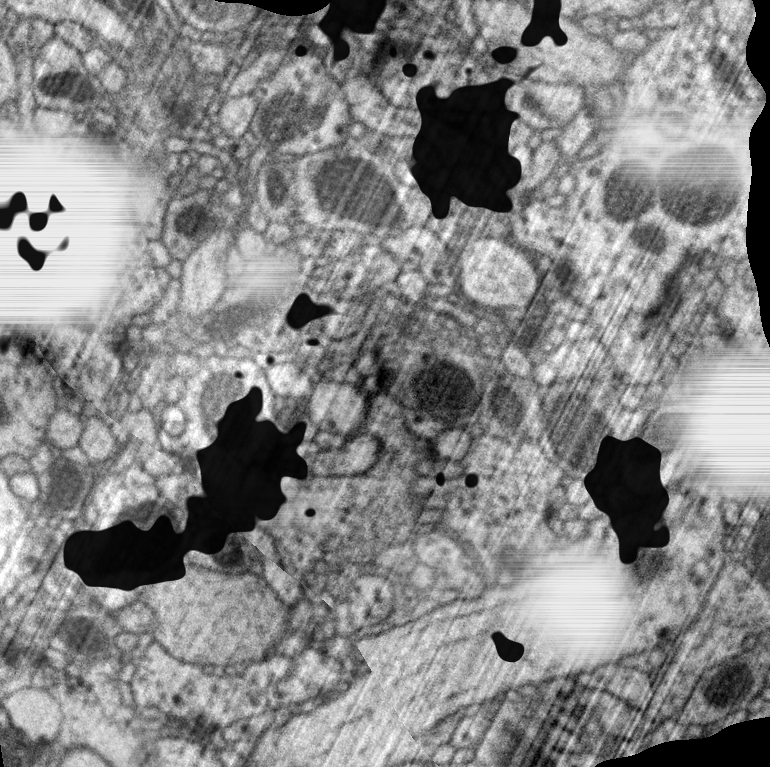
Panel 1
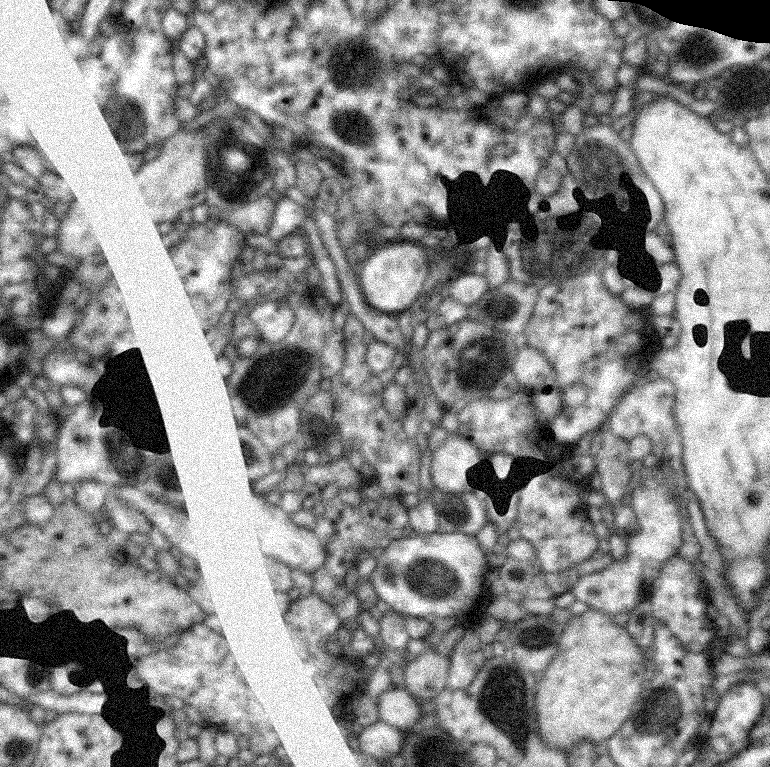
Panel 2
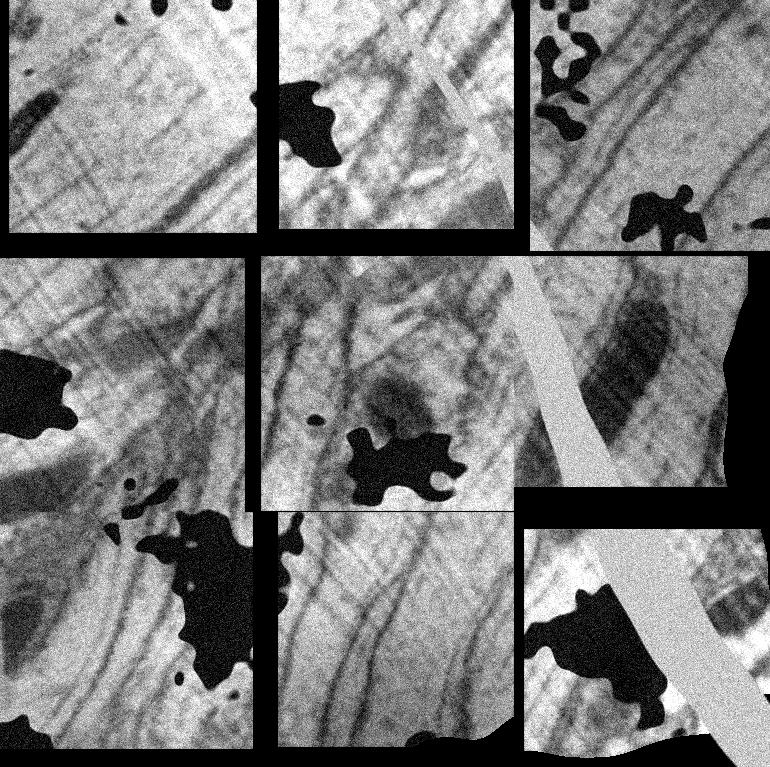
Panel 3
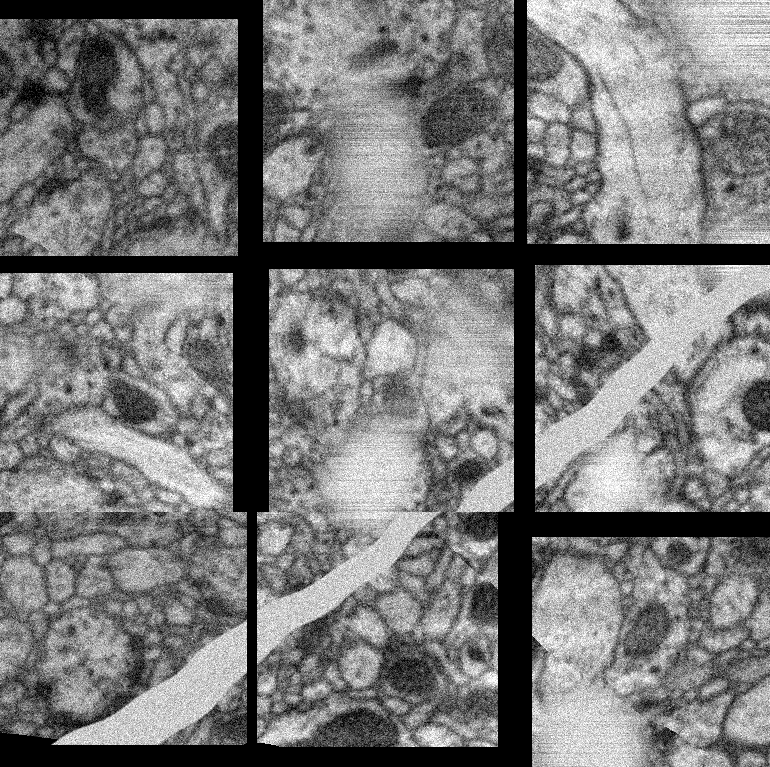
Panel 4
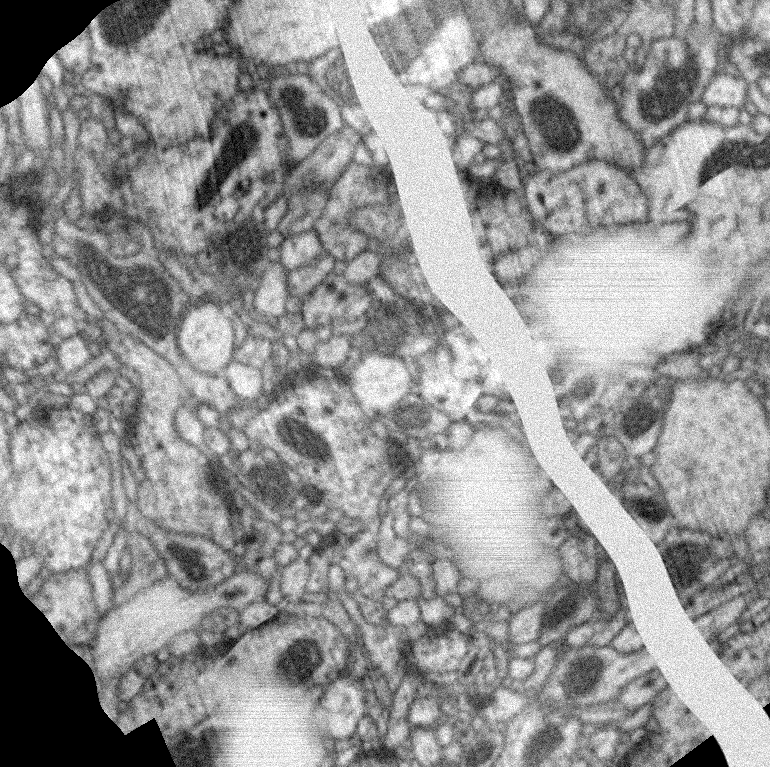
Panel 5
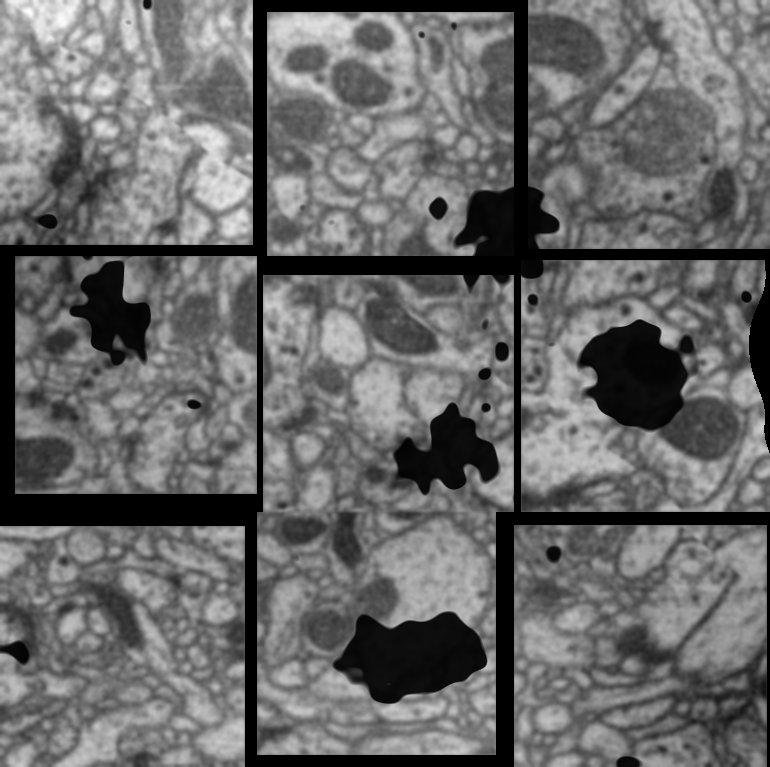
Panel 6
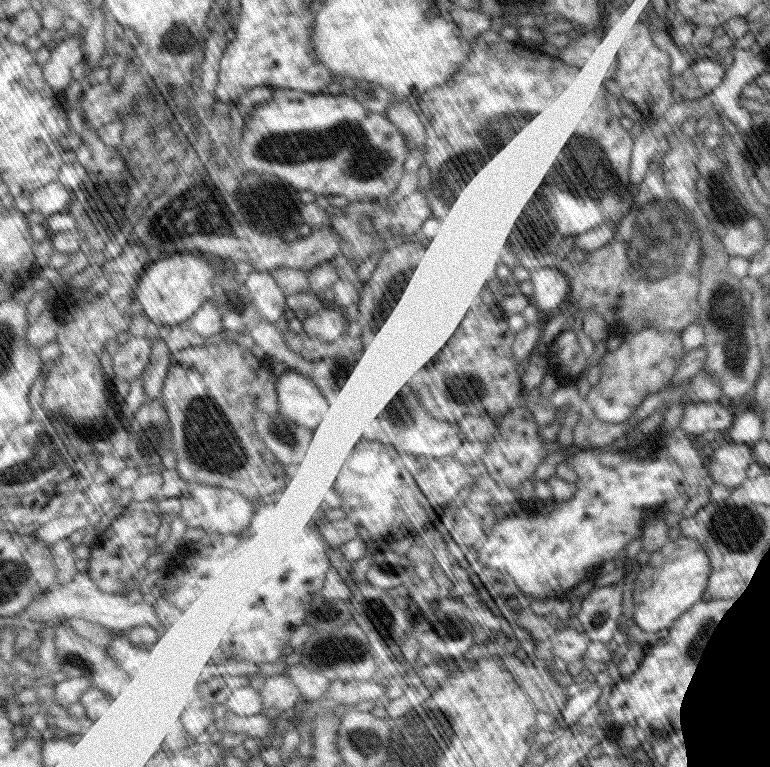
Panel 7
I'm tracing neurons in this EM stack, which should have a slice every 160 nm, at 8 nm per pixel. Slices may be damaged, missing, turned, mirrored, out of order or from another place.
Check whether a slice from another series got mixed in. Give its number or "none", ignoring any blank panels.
3

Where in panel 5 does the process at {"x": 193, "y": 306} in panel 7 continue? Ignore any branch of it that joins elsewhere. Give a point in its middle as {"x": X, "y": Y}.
{"x": 206, "y": 336}

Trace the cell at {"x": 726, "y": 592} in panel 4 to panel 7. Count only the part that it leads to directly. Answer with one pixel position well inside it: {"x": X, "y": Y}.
{"x": 674, "y": 579}

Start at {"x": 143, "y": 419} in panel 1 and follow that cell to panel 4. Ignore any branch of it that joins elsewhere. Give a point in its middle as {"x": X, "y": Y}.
{"x": 401, "y": 610}

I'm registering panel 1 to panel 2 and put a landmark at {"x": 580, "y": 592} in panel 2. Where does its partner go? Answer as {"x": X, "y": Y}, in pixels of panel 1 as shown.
{"x": 278, "y": 579}

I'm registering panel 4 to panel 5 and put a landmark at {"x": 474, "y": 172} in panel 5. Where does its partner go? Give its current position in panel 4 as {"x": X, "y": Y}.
{"x": 532, "y": 198}

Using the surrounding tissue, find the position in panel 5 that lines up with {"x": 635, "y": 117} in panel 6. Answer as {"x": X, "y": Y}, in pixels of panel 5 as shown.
{"x": 557, "y": 7}

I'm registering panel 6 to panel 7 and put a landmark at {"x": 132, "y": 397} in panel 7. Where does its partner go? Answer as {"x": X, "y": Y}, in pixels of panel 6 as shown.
{"x": 176, "y": 283}

